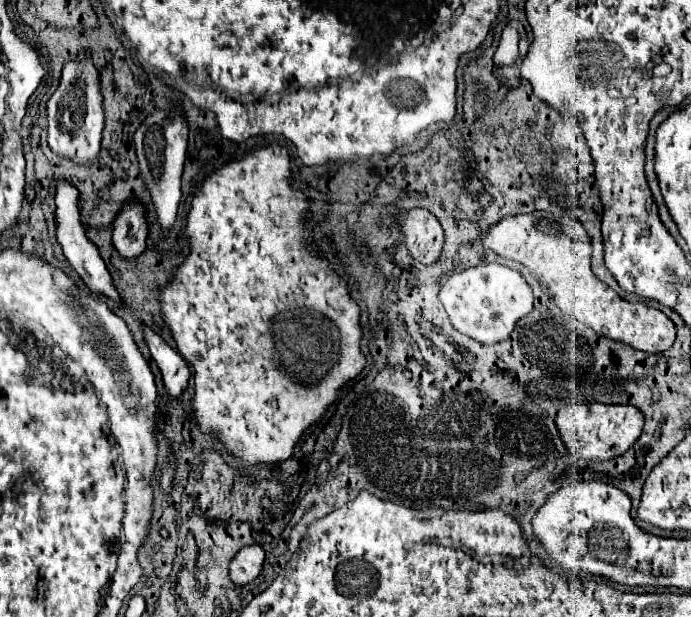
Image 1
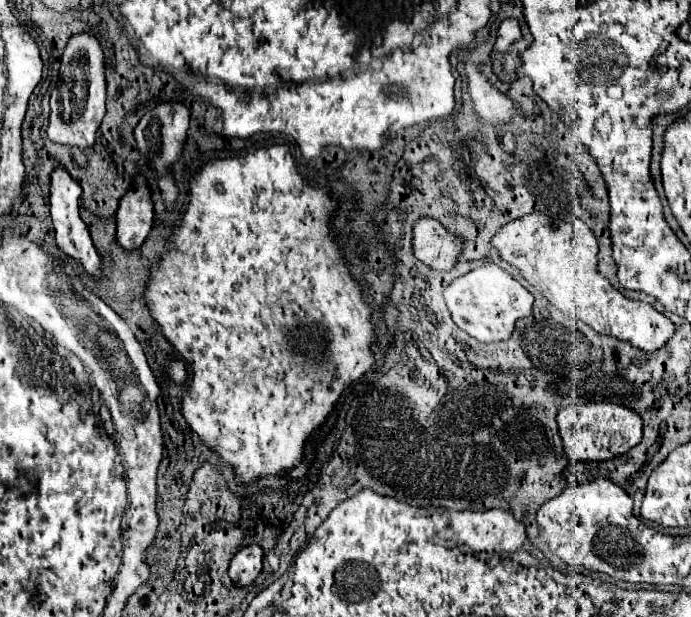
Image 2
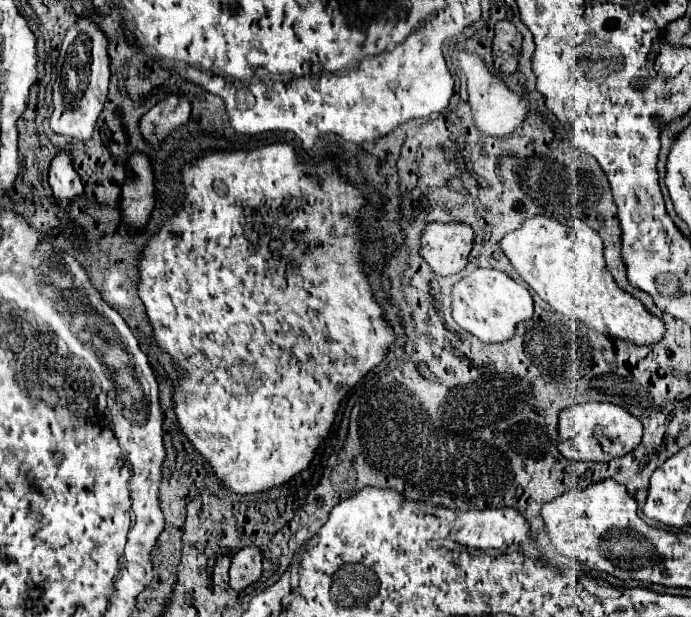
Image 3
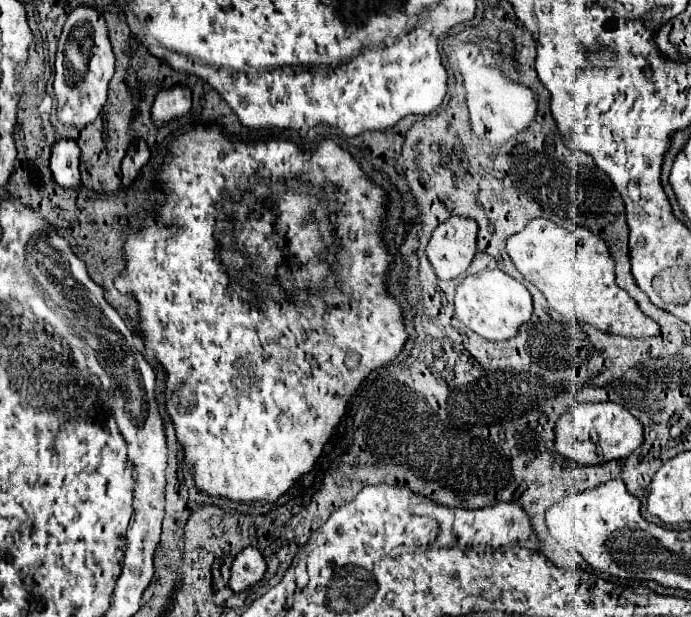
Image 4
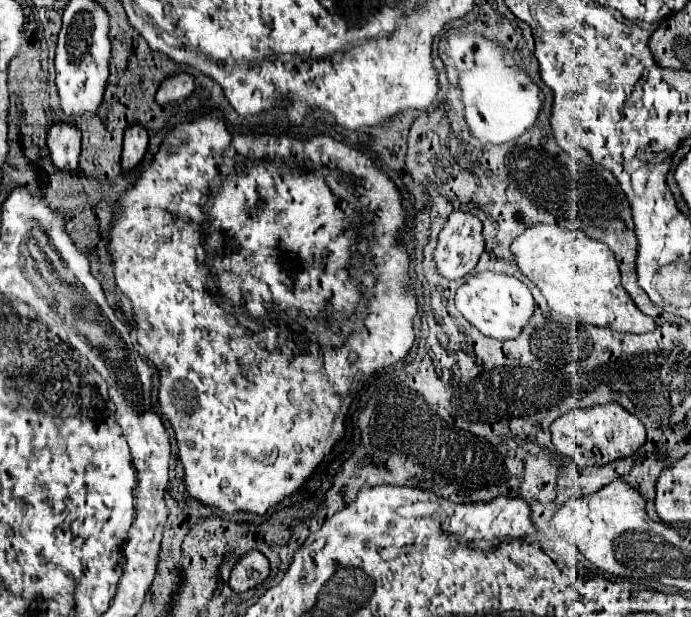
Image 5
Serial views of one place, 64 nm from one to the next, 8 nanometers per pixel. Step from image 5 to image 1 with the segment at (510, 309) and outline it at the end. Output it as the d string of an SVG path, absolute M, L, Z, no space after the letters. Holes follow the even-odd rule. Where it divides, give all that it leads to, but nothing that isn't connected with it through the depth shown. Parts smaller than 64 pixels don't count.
M480 264L474 268L466 268L460 274L452 274L450 280L442 286L438 294L452 326L482 342L496 344L508 340L514 324L532 312L532 288L524 280L518 270L512 270L502 264Z

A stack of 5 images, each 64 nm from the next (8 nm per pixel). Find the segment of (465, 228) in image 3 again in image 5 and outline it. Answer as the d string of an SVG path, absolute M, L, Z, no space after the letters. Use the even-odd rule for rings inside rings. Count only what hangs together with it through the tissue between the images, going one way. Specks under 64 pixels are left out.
M452 212L438 234L434 262L448 280L472 272L482 254L482 222L468 212Z

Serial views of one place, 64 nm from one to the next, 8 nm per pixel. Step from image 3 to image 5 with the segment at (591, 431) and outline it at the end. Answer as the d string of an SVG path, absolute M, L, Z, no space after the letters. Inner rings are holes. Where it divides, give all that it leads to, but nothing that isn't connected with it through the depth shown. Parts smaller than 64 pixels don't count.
M616 402L592 408L574 408L562 414L550 430L556 452L570 456L578 466L604 466L616 458L632 456L646 442L644 424Z

